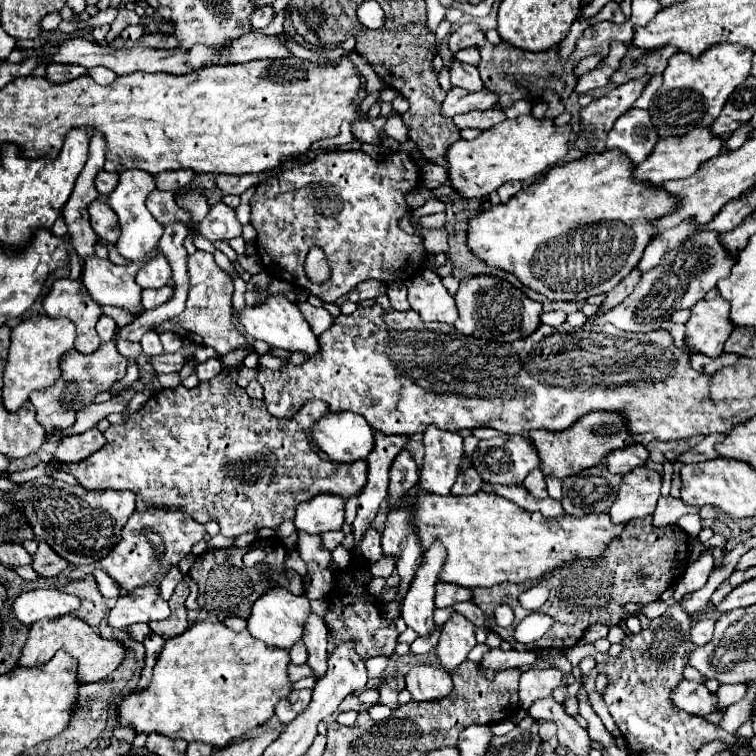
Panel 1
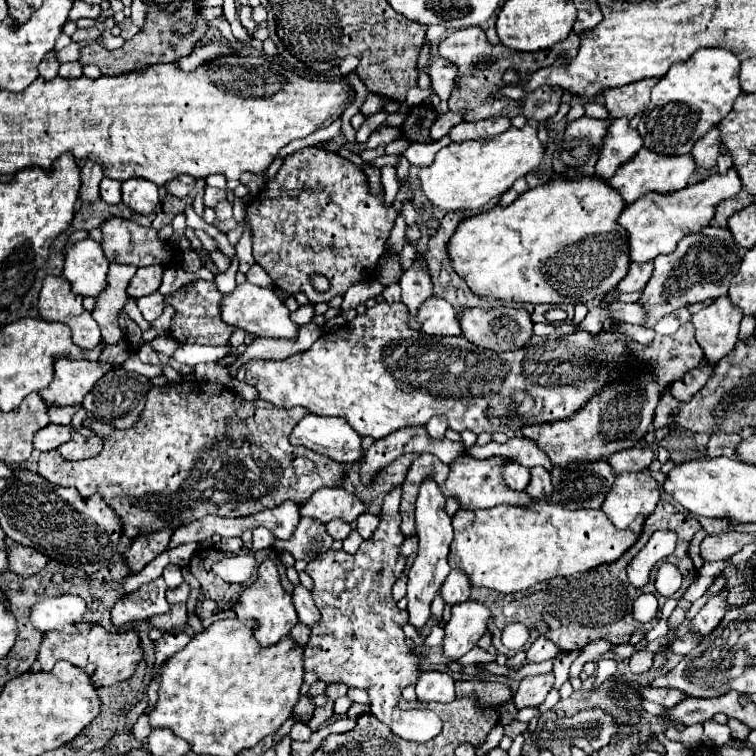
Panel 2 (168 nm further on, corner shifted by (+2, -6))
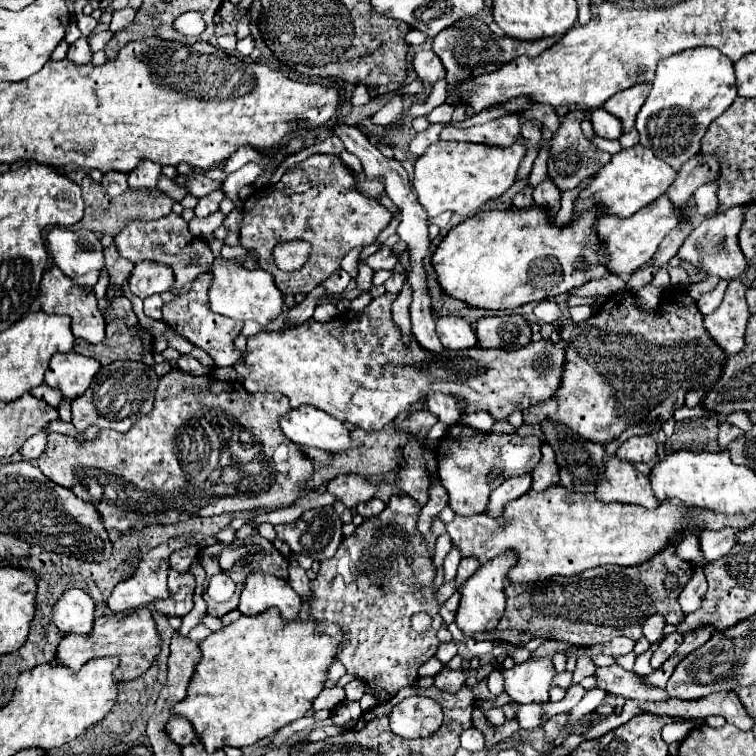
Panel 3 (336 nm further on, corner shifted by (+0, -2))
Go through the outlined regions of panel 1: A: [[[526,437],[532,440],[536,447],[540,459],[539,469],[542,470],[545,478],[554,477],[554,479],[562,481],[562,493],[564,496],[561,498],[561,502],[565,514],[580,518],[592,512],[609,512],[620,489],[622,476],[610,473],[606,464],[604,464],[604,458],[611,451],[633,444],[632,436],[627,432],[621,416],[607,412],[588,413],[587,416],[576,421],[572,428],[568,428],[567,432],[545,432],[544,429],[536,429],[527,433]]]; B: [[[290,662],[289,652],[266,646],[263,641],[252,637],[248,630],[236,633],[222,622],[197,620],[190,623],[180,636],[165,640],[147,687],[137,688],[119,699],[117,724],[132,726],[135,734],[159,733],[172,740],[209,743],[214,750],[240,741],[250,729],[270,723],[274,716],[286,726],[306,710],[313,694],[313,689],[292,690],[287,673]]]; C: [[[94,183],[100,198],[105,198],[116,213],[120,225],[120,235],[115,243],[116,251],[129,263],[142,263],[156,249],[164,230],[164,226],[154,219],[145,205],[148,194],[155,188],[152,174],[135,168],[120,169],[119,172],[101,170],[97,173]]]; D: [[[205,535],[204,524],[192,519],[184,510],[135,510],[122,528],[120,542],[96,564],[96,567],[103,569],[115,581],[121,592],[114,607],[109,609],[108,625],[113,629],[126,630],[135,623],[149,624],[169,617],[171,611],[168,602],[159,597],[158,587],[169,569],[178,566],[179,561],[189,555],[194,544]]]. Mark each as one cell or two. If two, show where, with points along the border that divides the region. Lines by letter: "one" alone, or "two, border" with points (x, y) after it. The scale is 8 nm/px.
A: two, border (603, 463), (584, 468), (561, 480)
B: two, border (291, 688), (287, 695), (274, 706), (275, 715)
C: two, border (118, 172), (115, 186), (104, 197)
D: two, border (157, 587), (139, 587), (121, 594)

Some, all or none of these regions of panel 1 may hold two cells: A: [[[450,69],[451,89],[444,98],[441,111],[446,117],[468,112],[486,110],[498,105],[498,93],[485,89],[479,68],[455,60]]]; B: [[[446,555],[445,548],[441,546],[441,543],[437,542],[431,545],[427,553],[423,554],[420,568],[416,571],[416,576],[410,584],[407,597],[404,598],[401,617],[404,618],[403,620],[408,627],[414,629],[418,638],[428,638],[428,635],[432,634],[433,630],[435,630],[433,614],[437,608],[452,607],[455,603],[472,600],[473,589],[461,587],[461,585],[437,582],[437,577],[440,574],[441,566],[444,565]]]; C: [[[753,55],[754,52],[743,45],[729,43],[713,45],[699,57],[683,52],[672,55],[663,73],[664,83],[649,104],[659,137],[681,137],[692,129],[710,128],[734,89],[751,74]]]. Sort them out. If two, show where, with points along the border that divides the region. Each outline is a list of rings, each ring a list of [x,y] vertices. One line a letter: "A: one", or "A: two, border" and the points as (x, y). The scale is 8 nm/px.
A: two, border (452, 86), (460, 86), (471, 92), (484, 89)
B: two, border (437, 582), (434, 585), (434, 604), (437, 607)
C: one

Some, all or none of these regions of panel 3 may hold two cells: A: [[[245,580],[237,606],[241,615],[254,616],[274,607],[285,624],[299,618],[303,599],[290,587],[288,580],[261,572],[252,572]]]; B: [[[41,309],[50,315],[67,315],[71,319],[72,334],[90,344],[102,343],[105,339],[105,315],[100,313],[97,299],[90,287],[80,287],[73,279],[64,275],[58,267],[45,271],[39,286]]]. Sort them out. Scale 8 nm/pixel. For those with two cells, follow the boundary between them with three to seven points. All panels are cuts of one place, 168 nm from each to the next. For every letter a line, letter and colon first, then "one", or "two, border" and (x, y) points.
A: one
B: one

